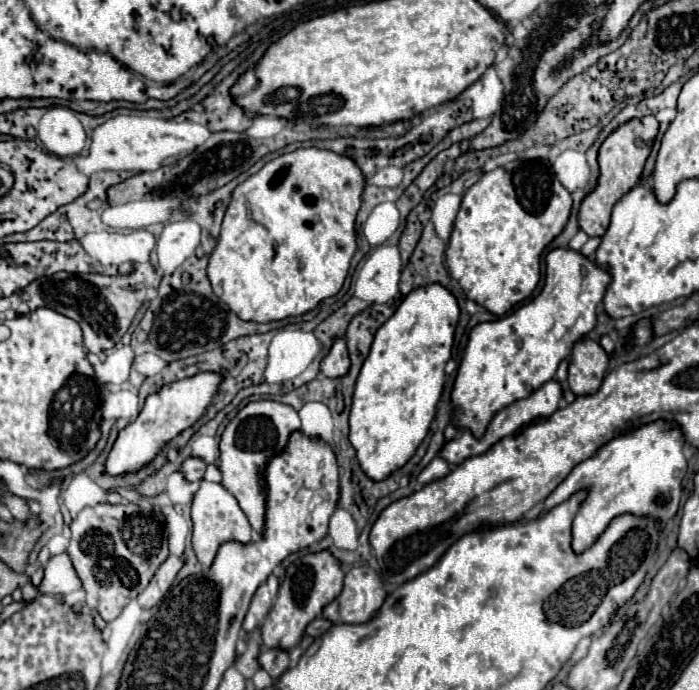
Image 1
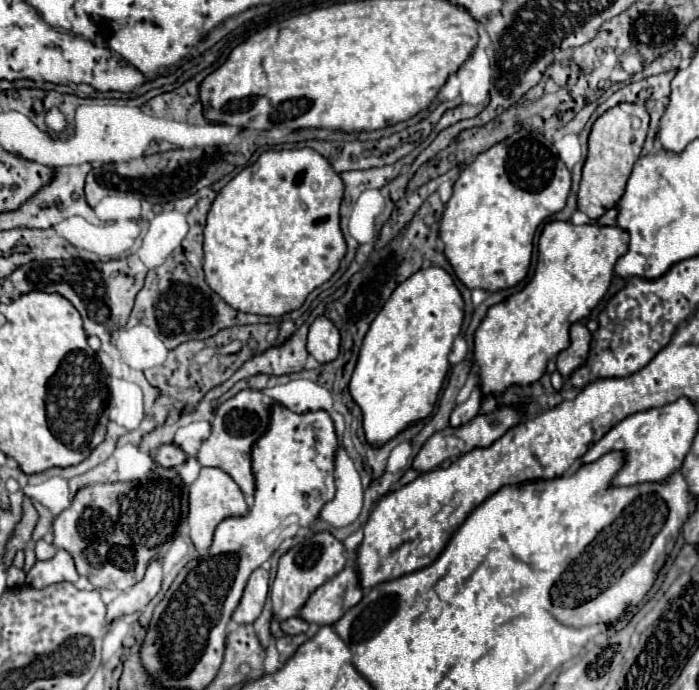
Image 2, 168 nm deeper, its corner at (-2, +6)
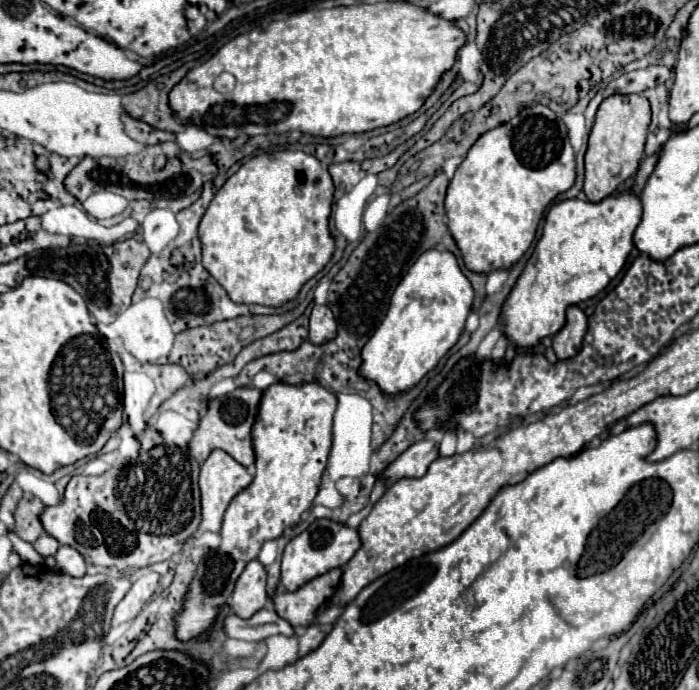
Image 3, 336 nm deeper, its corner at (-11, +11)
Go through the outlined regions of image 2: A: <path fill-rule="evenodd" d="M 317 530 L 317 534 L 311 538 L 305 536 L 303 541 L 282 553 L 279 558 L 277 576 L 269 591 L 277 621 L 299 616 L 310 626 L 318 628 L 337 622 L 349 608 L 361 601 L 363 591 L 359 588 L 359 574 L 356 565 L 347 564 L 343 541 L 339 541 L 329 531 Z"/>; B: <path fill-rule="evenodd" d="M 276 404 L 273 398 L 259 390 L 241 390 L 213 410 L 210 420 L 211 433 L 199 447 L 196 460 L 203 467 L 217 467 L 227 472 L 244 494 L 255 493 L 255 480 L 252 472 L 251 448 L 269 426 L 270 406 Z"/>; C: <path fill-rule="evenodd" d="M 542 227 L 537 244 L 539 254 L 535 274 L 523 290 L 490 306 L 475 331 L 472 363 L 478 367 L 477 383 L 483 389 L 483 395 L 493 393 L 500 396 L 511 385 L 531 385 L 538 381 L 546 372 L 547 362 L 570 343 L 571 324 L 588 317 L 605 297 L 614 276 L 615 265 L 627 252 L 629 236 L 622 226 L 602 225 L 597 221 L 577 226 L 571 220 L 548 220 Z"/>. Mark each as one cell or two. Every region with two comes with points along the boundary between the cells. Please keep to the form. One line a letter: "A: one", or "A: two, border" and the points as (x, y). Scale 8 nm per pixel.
A: two, border (346, 563), (333, 577), (321, 583), (308, 596), (299, 607), (298, 615)
B: one
C: one

